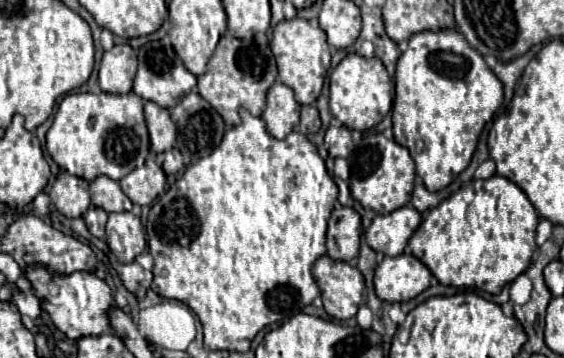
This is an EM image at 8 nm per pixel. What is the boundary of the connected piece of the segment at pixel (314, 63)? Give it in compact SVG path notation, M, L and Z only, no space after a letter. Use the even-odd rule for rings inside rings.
M295 17L291 21L287 21L287 19L279 21L275 25L275 29L273 29L271 49L273 49L275 61L277 61L279 81L295 91L295 99L301 105L315 103L319 93L321 93L321 89L323 89L327 69L331 65L331 53L329 53L329 45L327 45L327 35L317 25L317 21L309 21L309 19L301 19L301 17Z

